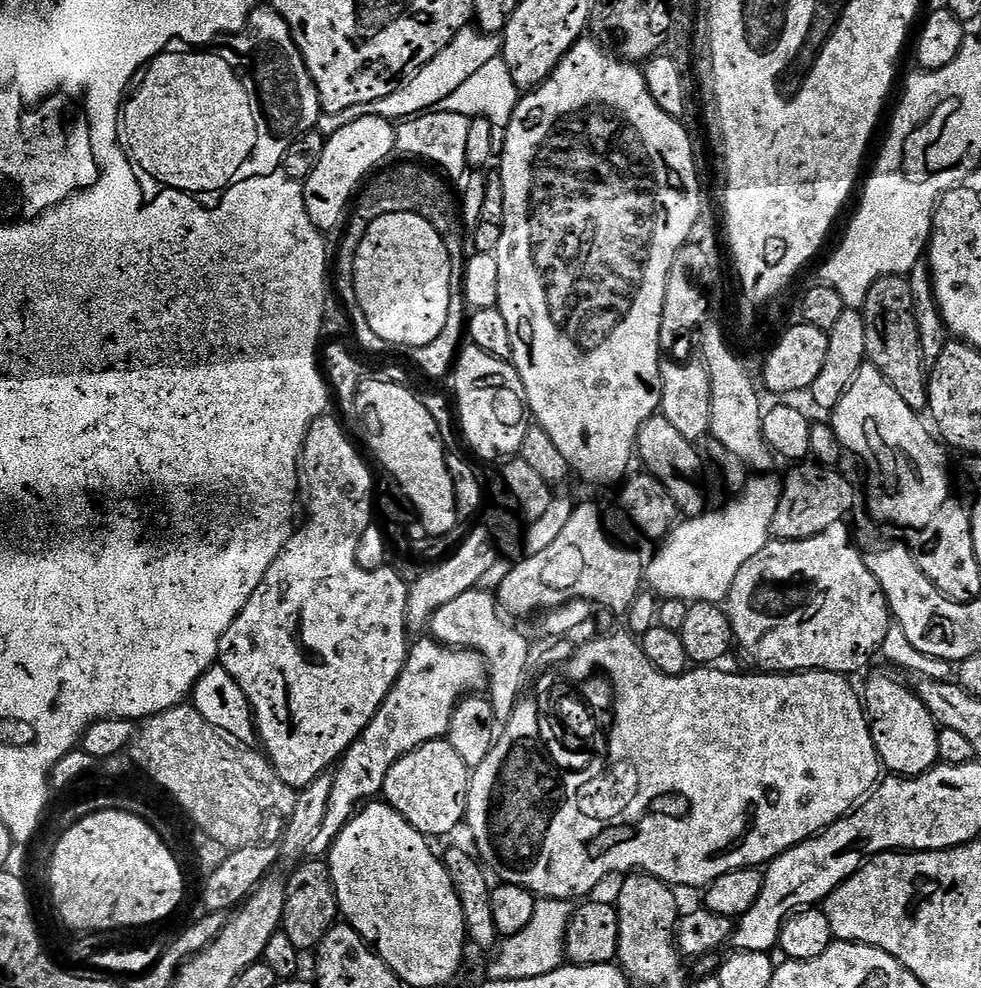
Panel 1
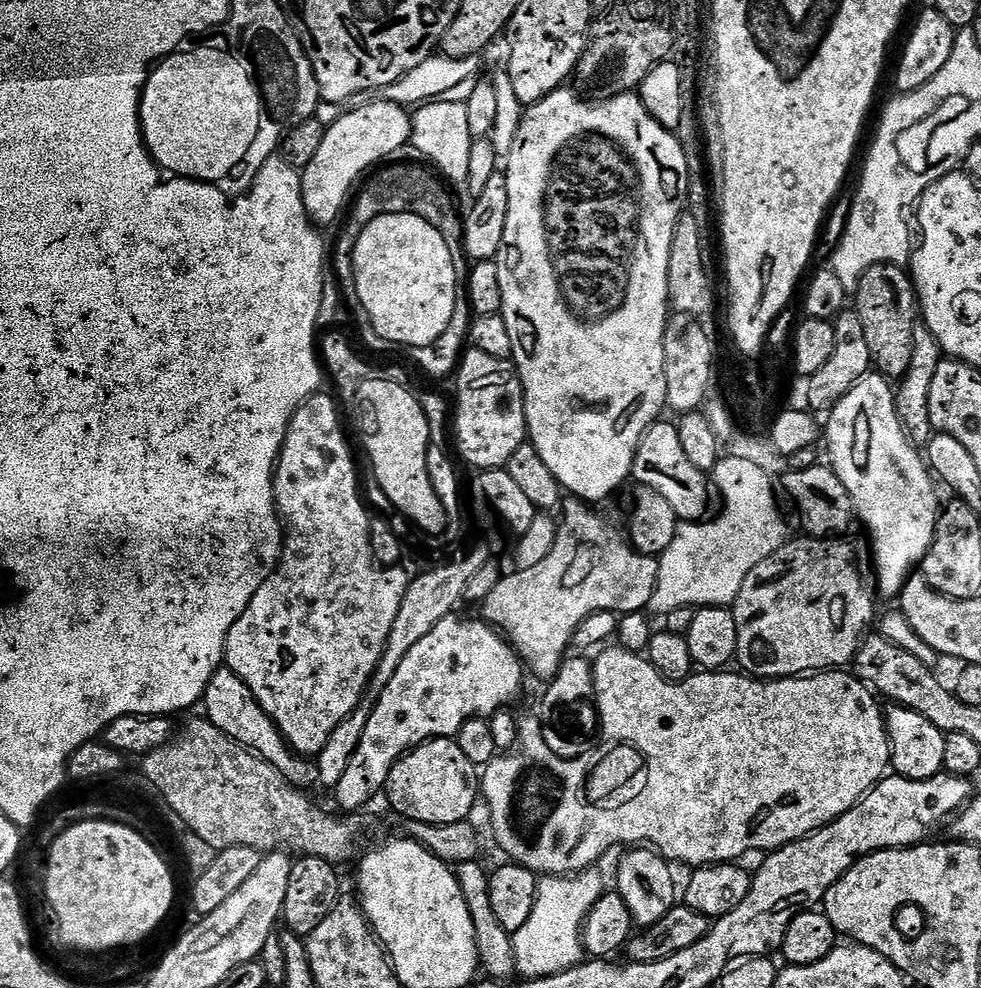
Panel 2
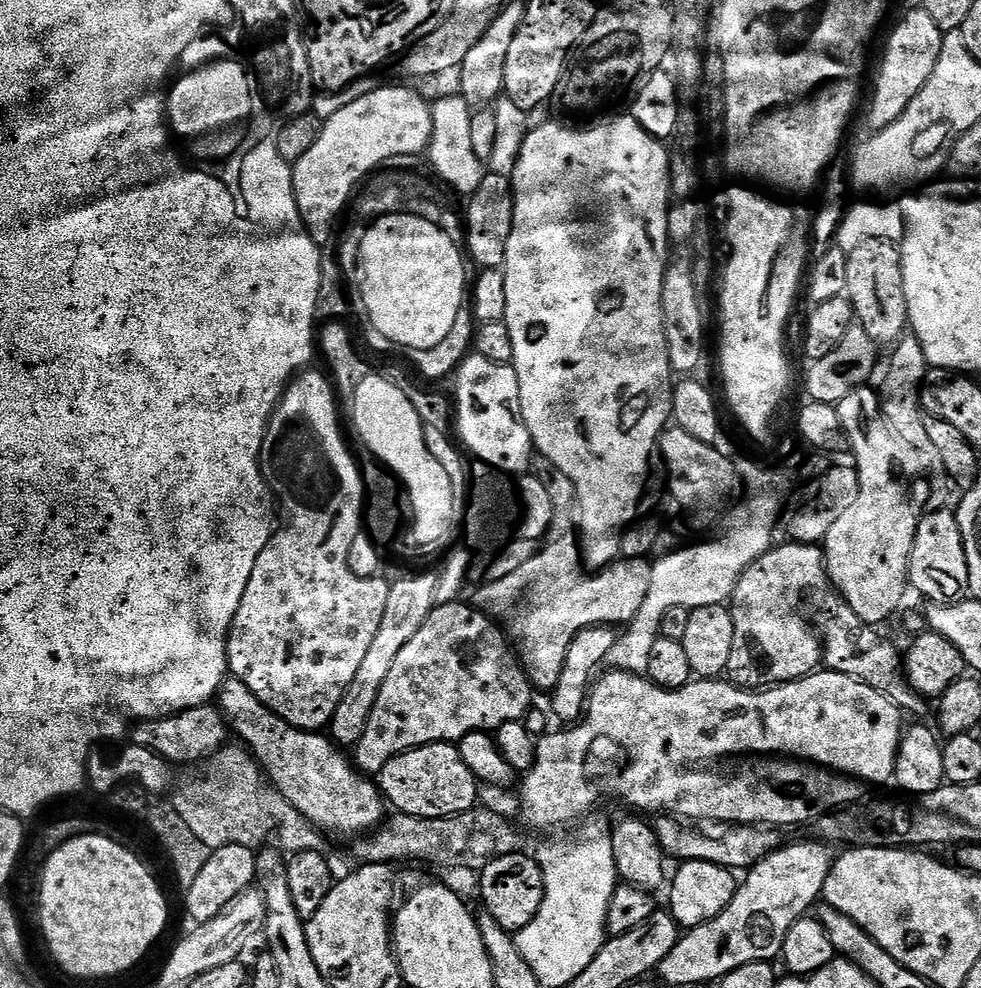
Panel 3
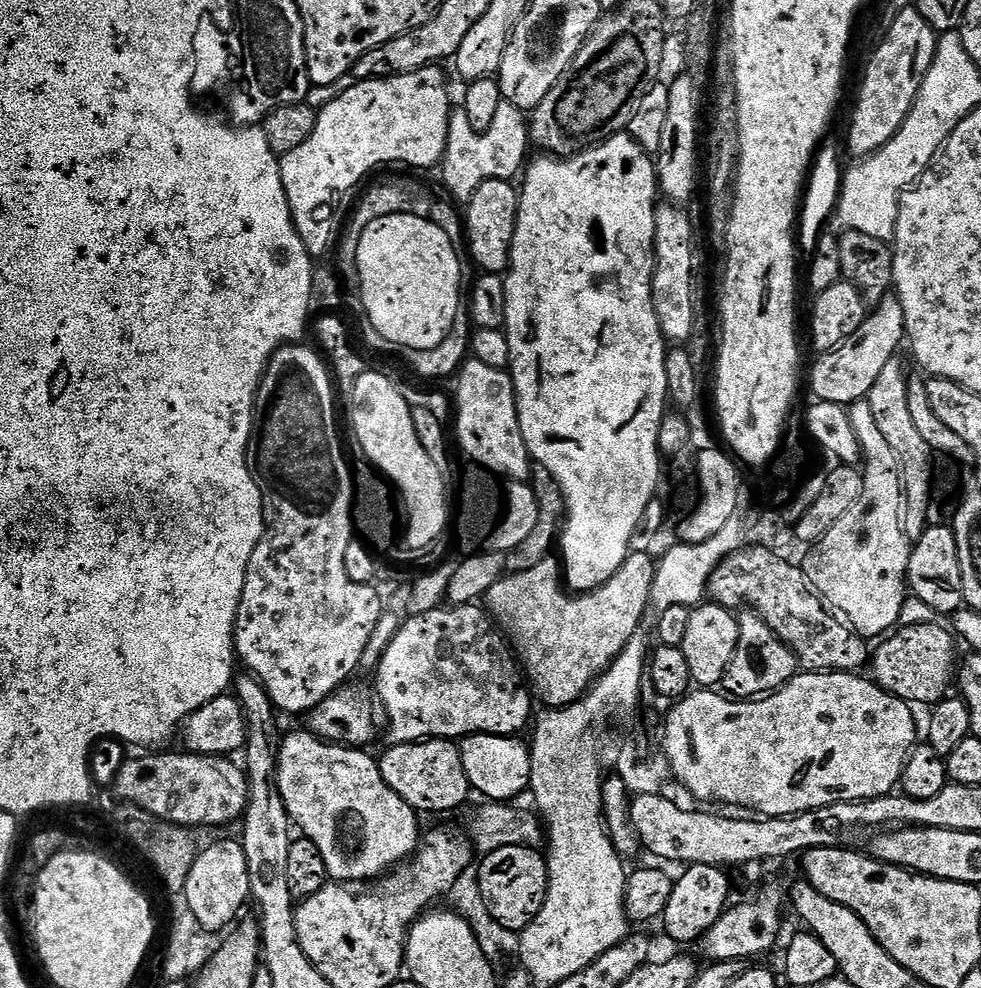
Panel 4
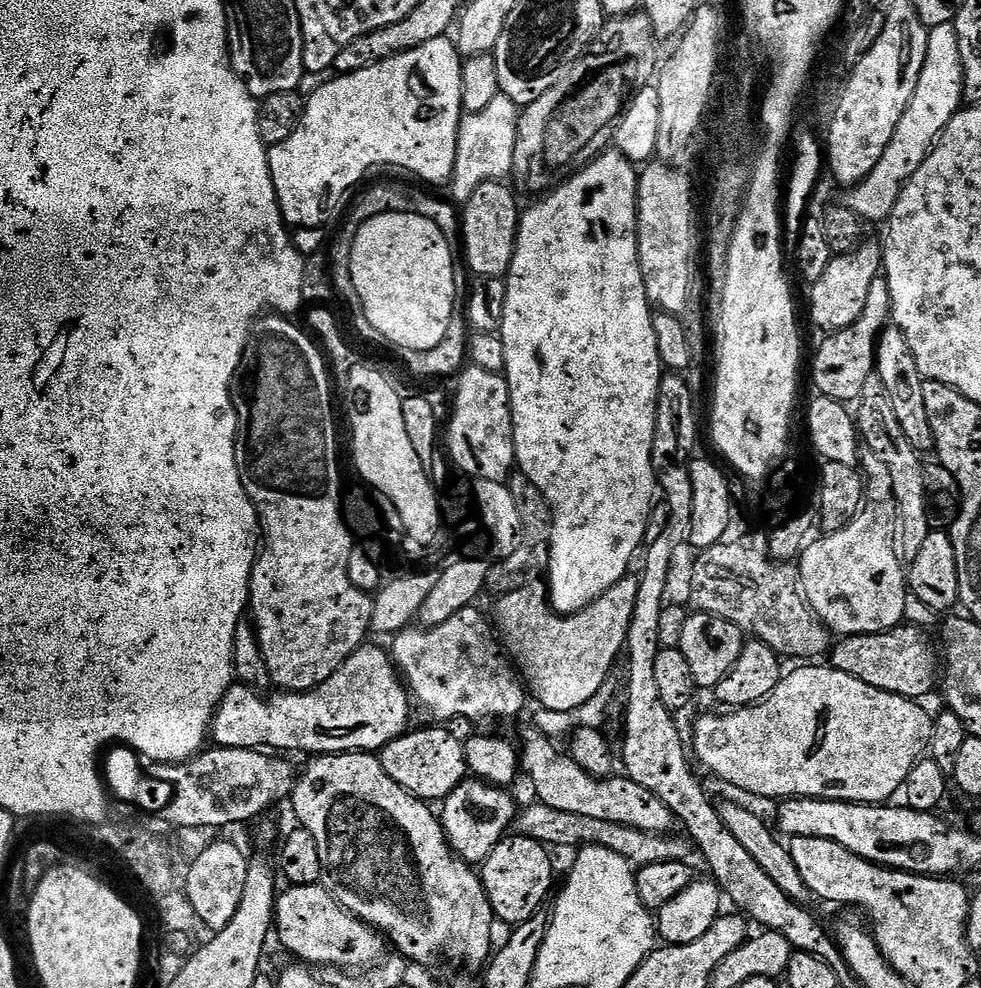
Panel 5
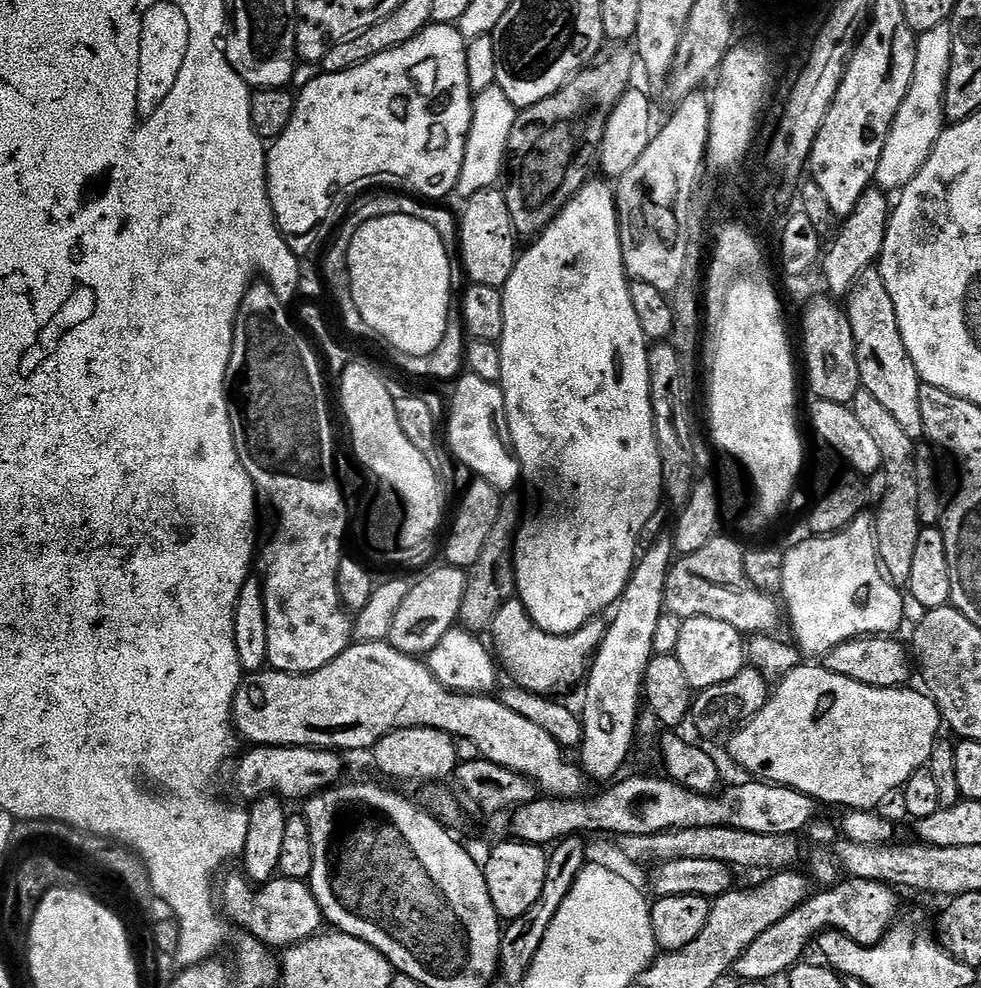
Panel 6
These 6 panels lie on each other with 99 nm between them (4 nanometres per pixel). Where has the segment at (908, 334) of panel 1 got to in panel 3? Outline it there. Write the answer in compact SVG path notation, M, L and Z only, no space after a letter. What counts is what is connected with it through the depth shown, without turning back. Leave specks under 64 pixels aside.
M872 241L863 248L848 253L846 264L847 299L855 312L855 323L870 334L878 346L895 345L908 328L905 288L902 286L902 266L899 247L889 241Z

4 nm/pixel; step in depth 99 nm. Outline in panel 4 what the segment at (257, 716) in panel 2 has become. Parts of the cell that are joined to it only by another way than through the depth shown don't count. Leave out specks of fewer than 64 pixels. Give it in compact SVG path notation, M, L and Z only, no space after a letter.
M307 730L301 732L292 732L283 737L280 741L280 757L278 758L278 770L276 771L278 778L278 786L282 794L282 802L286 806L291 823L297 829L300 828L303 835L310 842L314 842L314 846L318 846L318 850L322 853L322 862L326 862L326 870L329 877L336 882L356 882L352 880L368 880L367 882L376 882L381 879L385 874L392 871L393 868L405 863L415 853L421 839L422 827L416 819L418 813L416 809L412 808L403 800L398 798L398 794L394 794L394 790L390 790L390 786L382 778L380 773L380 766L377 757L371 756L368 750L361 750L356 746L345 746L342 744L329 744L328 741L320 739L319 736L313 736Z

